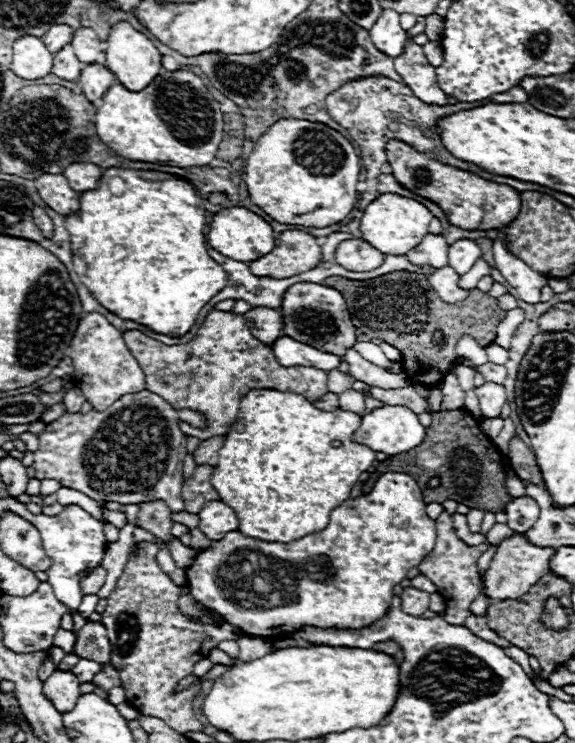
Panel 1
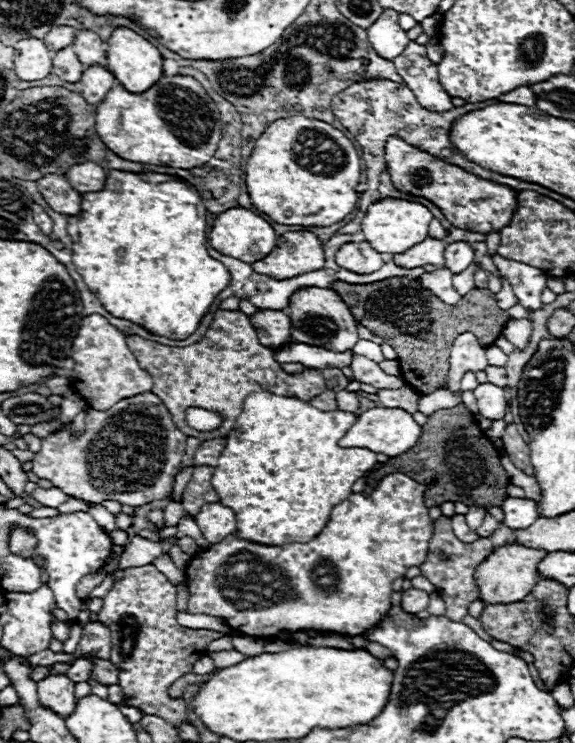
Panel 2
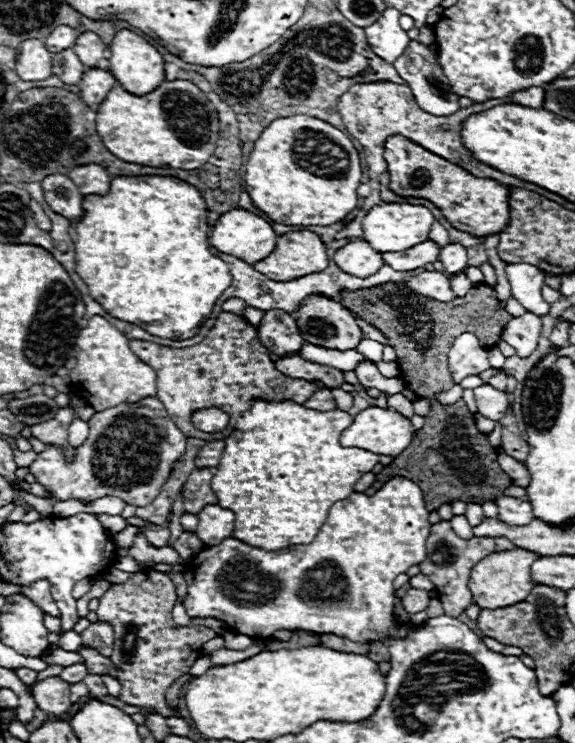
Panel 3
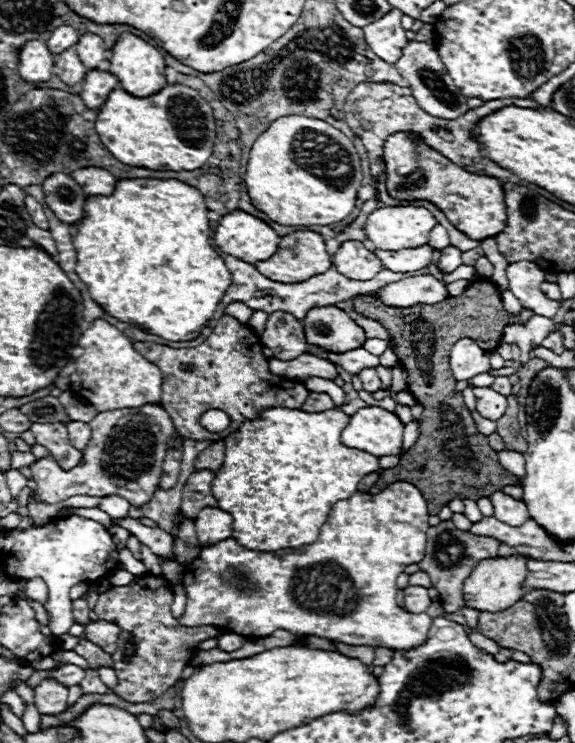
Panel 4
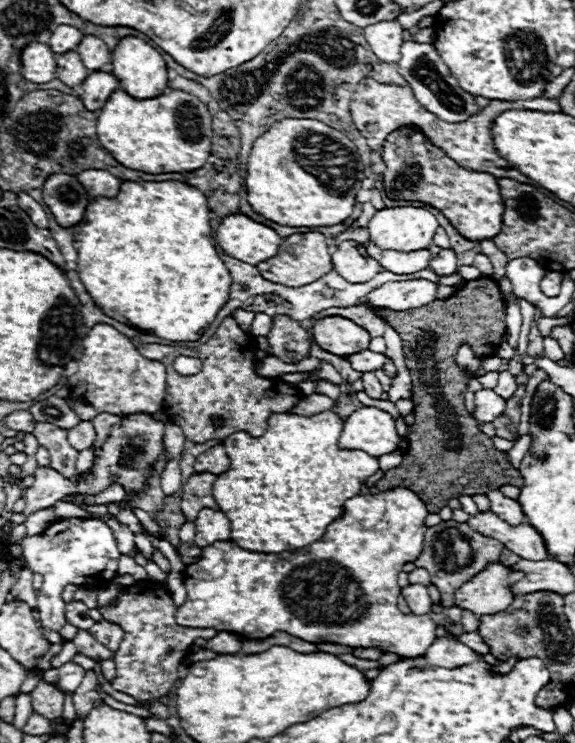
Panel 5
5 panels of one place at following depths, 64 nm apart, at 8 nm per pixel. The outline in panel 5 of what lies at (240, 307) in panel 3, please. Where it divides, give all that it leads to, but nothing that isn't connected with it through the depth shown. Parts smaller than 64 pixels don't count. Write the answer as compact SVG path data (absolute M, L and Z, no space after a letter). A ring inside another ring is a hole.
M236 310L234 314L234 320L238 322L238 326L250 334L250 326L252 326L252 320L254 320L254 314L252 312L246 312L246 310Z

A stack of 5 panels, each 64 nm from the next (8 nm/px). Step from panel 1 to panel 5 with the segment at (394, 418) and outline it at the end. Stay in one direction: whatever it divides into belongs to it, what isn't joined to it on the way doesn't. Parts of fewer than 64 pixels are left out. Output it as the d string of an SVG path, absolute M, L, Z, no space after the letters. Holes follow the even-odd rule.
M364 406L344 420L338 448L364 450L370 456L394 452L398 448L396 422L390 414Z

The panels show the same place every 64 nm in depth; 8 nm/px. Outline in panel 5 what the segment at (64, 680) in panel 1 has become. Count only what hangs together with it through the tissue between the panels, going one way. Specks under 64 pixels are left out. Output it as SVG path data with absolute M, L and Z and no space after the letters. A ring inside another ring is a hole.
M38 682L38 686L30 692L30 698L32 698L32 710L36 714L42 714L48 720L56 720L62 716L64 694L52 684Z

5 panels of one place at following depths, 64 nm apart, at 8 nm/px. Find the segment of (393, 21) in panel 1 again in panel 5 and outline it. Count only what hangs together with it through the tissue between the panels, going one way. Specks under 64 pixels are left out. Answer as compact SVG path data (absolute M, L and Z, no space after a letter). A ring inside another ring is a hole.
M378 22L374 26L364 28L366 42L370 44L370 50L382 58L382 62L396 64L400 60L400 48L402 48L402 26L398 22Z

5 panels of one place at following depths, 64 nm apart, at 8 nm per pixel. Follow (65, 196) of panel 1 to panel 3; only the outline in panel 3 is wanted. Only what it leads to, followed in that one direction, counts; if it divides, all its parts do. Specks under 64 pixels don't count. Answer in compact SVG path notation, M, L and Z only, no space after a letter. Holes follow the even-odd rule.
M50 174L42 180L42 190L48 206L68 220L82 218L82 200L78 186L66 174Z

